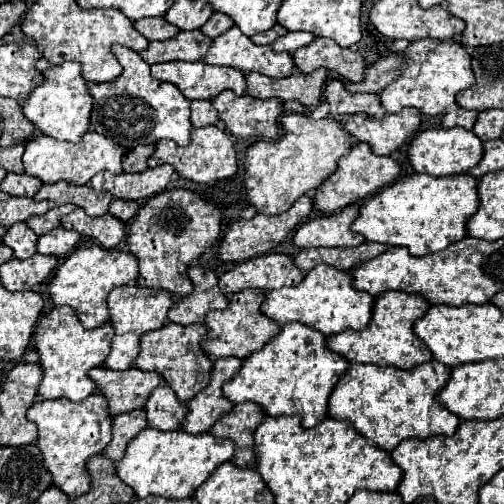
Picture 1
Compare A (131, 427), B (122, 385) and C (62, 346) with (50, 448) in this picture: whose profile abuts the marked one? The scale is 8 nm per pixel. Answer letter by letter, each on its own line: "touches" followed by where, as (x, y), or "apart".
A: touches (110, 435)
B: touches (104, 401)
C: touches (67, 399)

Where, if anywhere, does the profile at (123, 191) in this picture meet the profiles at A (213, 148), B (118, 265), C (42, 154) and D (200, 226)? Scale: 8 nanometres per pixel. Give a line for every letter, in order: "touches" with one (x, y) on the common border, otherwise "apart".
A: touches (162, 164)
B: apart
C: touches (106, 171)
D: touches (157, 193)

